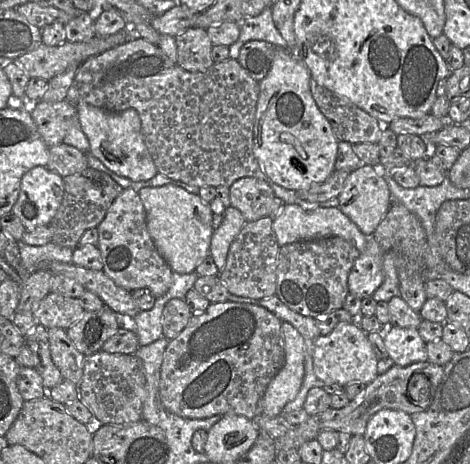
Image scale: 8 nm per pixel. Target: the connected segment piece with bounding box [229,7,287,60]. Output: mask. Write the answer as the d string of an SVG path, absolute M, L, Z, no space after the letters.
M267 7L261 14L238 21L240 34L238 40L229 46L229 58L237 60L241 47L249 41L265 41L279 48L287 49L287 43L275 27L272 9Z

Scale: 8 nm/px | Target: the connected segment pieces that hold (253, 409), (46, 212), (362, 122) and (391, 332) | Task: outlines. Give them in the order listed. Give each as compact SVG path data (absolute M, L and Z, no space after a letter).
M230 301L210 303L204 312L194 314L182 332L175 339L170 340L166 347L164 360L161 366L159 389L159 397L162 406L170 413L188 419L205 419L212 416L238 415L254 421L260 416L259 402L267 386L285 363L285 347L281 325L282 321L279 318L261 306Z
M36 166L22 177L18 199L11 211L21 220L26 231L34 231L50 224L61 205L63 196L63 177L48 170L46 166Z
M310 80L311 95L339 141L378 144L383 125L348 99Z
M388 326L383 332L384 345L397 366L407 366L428 360L426 343L416 328Z

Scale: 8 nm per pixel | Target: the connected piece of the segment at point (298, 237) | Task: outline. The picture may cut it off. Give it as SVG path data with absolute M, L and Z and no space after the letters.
M284 204L279 214L273 219L272 227L280 247L299 241L340 237L350 242L361 253L368 239L338 207L304 210L296 204Z

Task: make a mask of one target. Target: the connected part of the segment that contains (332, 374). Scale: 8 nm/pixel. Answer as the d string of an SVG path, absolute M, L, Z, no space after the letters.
M339 323L330 334L320 335L314 341L313 370L323 383L336 383L343 387L353 382L368 384L378 375L378 358L365 333L357 324Z

